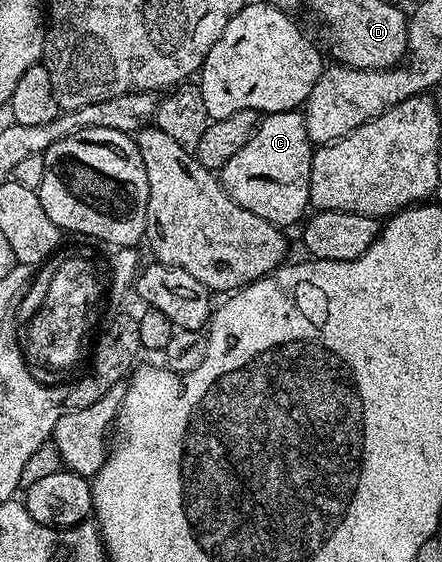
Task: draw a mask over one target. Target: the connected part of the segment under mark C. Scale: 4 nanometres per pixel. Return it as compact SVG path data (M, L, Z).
M303 111L270 112L257 123L250 142L219 169L218 179L228 197L238 206L250 210L250 214L258 214L258 218L266 218L272 224L299 225L310 208L313 151Z

